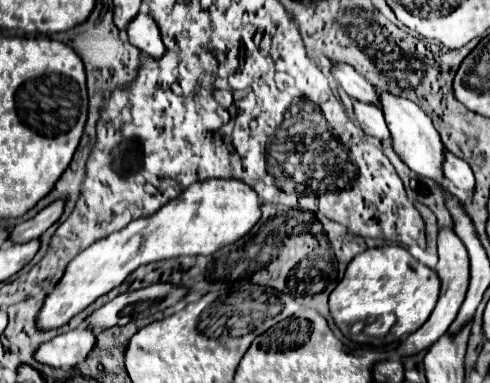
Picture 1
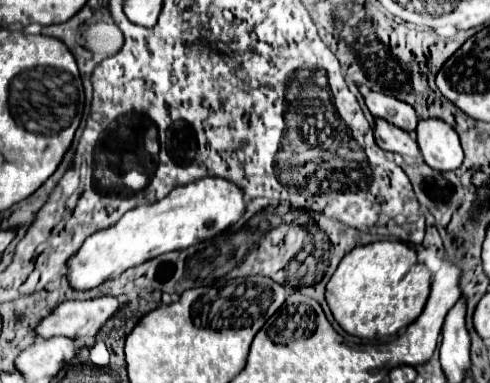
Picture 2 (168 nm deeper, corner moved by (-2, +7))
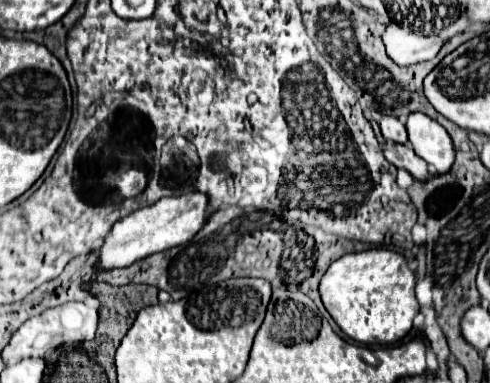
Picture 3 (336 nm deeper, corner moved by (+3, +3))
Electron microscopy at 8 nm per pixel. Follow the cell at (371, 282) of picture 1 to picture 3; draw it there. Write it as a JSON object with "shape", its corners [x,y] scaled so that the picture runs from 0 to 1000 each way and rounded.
{"shape":[[[751,650],[735,661],[710,661],[686,676],[653,734],[653,775],[657,775],[665,812],[678,822],[686,849],[714,885],[743,896],[743,901],[792,901],[792,896],[816,890],[841,859],[841,838],[853,817],[845,744],[849,744],[849,718],[816,661],[796,655],[796,650]]]}

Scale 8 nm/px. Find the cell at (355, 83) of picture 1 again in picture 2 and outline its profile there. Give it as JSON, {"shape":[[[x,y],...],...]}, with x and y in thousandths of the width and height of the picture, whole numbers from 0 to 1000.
{"shape":[[[757,243],[745,253],[749,264],[749,279],[753,290],[773,305],[773,311],[786,311],[827,342],[847,342],[851,332],[851,295],[839,274],[798,253],[798,248],[786,248],[786,243]]]}

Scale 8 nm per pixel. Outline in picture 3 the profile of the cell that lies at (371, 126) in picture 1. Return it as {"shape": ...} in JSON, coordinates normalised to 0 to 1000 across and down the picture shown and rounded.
{"shape":[[[788,373],[780,384],[784,410],[792,426],[800,426],[804,436],[820,436],[829,446],[841,452],[845,467],[869,467],[873,446],[869,446],[869,426],[861,415],[853,415],[853,405],[837,389],[837,379],[820,379],[820,373]]]}

